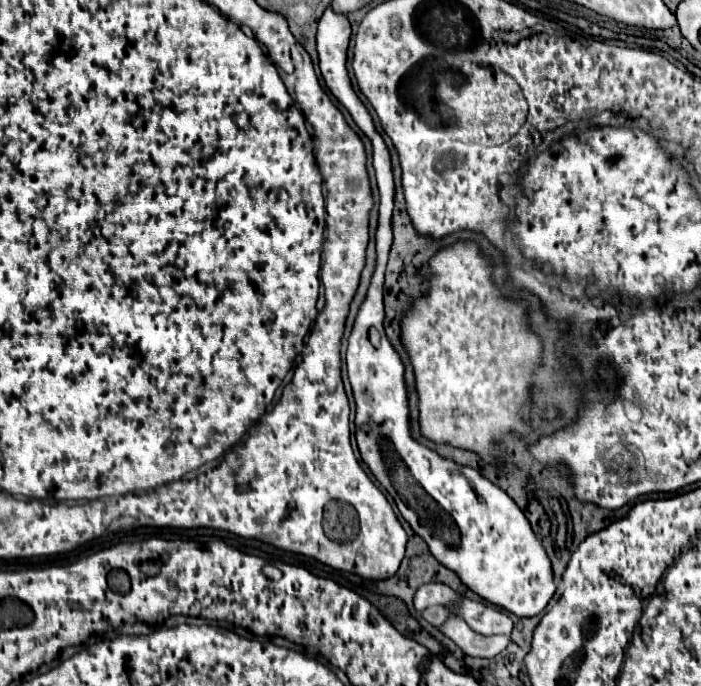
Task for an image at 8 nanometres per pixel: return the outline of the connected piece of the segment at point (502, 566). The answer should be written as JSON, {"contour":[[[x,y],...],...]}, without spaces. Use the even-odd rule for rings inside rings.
{"contour":[[[327,8],[319,20],[317,28],[317,52],[319,52],[319,68],[323,74],[323,80],[329,88],[329,92],[349,110],[353,116],[355,124],[363,130],[363,134],[371,140],[373,144],[373,168],[377,176],[377,188],[379,188],[379,224],[375,232],[375,246],[377,246],[377,262],[375,262],[375,272],[371,278],[371,286],[367,290],[367,296],[357,312],[351,336],[349,336],[349,346],[347,346],[347,374],[349,382],[353,388],[353,398],[355,398],[355,432],[357,446],[361,452],[363,462],[369,466],[373,476],[379,480],[379,484],[393,496],[401,516],[409,522],[415,534],[419,534],[431,554],[449,570],[453,570],[465,586],[469,586],[475,594],[481,598],[489,600],[491,604],[505,608],[511,614],[517,616],[537,616],[551,596],[555,594],[555,584],[553,584],[553,572],[551,572],[551,562],[541,546],[541,542],[535,538],[529,520],[523,516],[523,512],[515,506],[515,502],[493,482],[483,478],[477,470],[469,466],[459,466],[443,456],[439,456],[435,450],[429,450],[427,446],[419,444],[411,436],[411,420],[409,420],[409,392],[405,384],[405,366],[393,348],[393,344],[387,340],[385,330],[383,330],[383,272],[387,266],[387,254],[393,242],[393,232],[391,232],[391,214],[393,214],[393,194],[395,194],[395,184],[393,184],[393,172],[391,172],[391,158],[387,152],[387,146],[379,132],[373,126],[373,120],[367,112],[367,108],[361,104],[357,98],[355,90],[351,88],[349,76],[347,76],[347,46],[351,38],[351,24],[347,16],[335,14],[331,8]],[[369,328],[377,328],[381,334],[379,346],[373,346],[369,342]]]}

